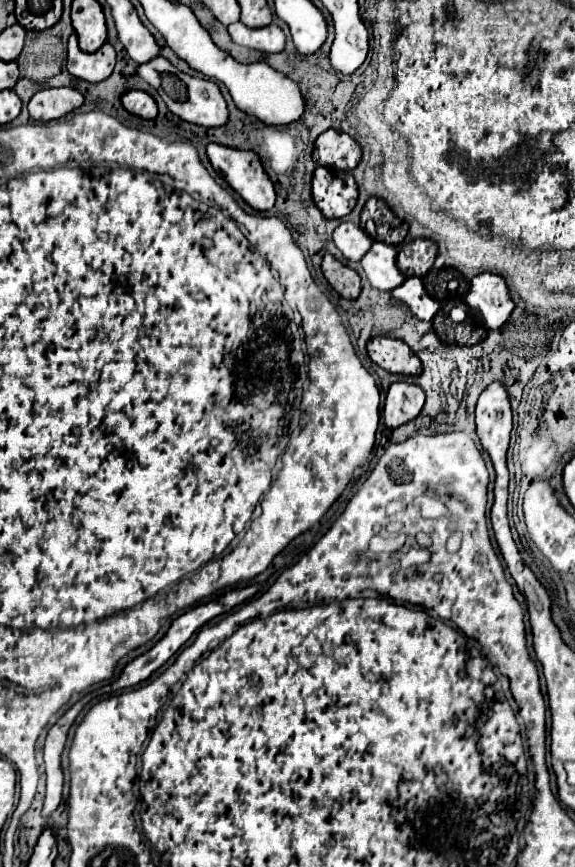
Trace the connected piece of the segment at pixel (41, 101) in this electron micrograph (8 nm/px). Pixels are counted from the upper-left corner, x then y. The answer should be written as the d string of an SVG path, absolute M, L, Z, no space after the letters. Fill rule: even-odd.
M59 87L59 89L43 89L37 91L27 109L31 119L35 121L51 121L59 119L71 111L75 111L83 103L83 95L71 87Z

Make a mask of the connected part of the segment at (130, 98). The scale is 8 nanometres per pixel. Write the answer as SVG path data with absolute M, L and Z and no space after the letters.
M129 91L121 97L121 101L123 101L123 107L137 117L143 117L143 119L157 117L157 103L145 91Z

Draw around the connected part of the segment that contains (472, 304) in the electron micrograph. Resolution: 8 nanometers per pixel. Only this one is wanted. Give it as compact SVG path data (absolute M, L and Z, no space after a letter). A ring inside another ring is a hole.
M479 273L473 277L465 305L481 315L487 329L499 329L515 307L503 277L493 273Z

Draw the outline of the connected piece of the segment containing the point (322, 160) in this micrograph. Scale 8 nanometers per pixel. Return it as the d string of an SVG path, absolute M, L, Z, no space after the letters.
M329 129L317 137L313 159L321 167L343 172L353 171L361 159L361 147L347 133Z

